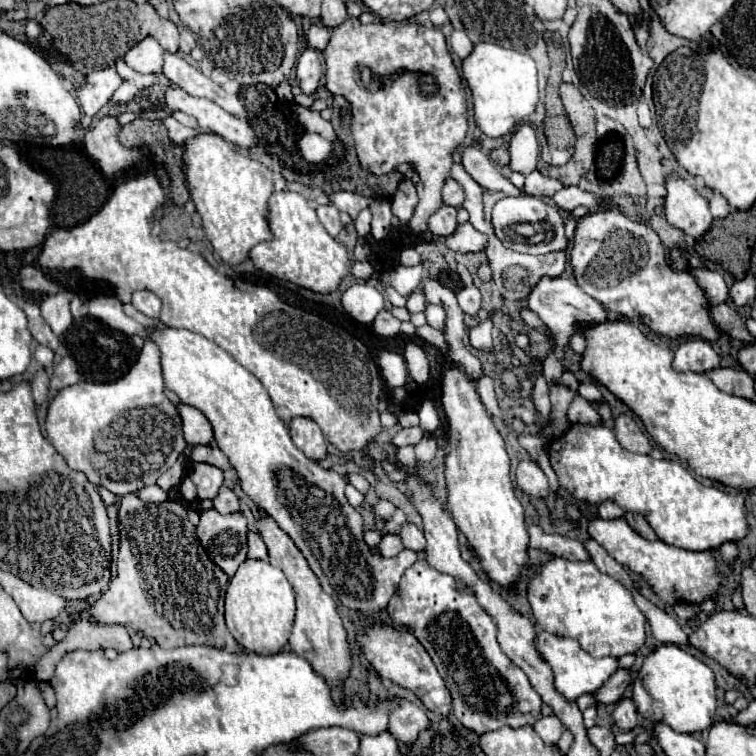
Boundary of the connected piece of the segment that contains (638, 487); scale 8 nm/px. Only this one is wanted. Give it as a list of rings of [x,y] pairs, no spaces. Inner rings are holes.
[[[571,424],[561,438],[549,440],[547,456],[559,478],[559,486],[575,500],[593,506],[611,500],[625,512],[639,512],[651,524],[659,540],[669,546],[705,552],[719,548],[723,542],[739,540],[749,532],[743,494],[729,496],[715,486],[697,482],[681,462],[633,454],[617,442],[613,430],[607,426]]]

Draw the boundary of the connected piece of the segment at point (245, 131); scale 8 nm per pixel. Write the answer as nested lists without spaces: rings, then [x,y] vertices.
[[[169,86],[165,92],[165,98],[167,98],[169,108],[181,110],[181,112],[197,118],[197,122],[203,130],[213,132],[237,146],[253,148],[257,144],[255,134],[253,134],[251,126],[247,124],[247,120],[227,114],[221,106],[217,106],[211,100],[189,96],[185,90],[179,90],[177,86]]]

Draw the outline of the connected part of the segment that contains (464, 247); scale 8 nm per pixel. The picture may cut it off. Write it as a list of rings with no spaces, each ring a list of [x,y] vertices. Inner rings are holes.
[[[463,222],[457,226],[457,230],[445,238],[445,246],[459,254],[471,254],[481,252],[487,248],[487,236],[479,230],[475,230],[469,222]]]

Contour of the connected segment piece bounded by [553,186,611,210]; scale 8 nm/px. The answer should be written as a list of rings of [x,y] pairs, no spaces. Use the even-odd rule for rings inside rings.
[[[569,186],[569,188],[563,188],[559,190],[555,196],[553,196],[553,202],[561,208],[561,210],[573,210],[577,206],[599,206],[599,204],[611,204],[609,200],[605,198],[599,198],[597,194],[593,192],[583,192],[579,190],[577,186]]]

